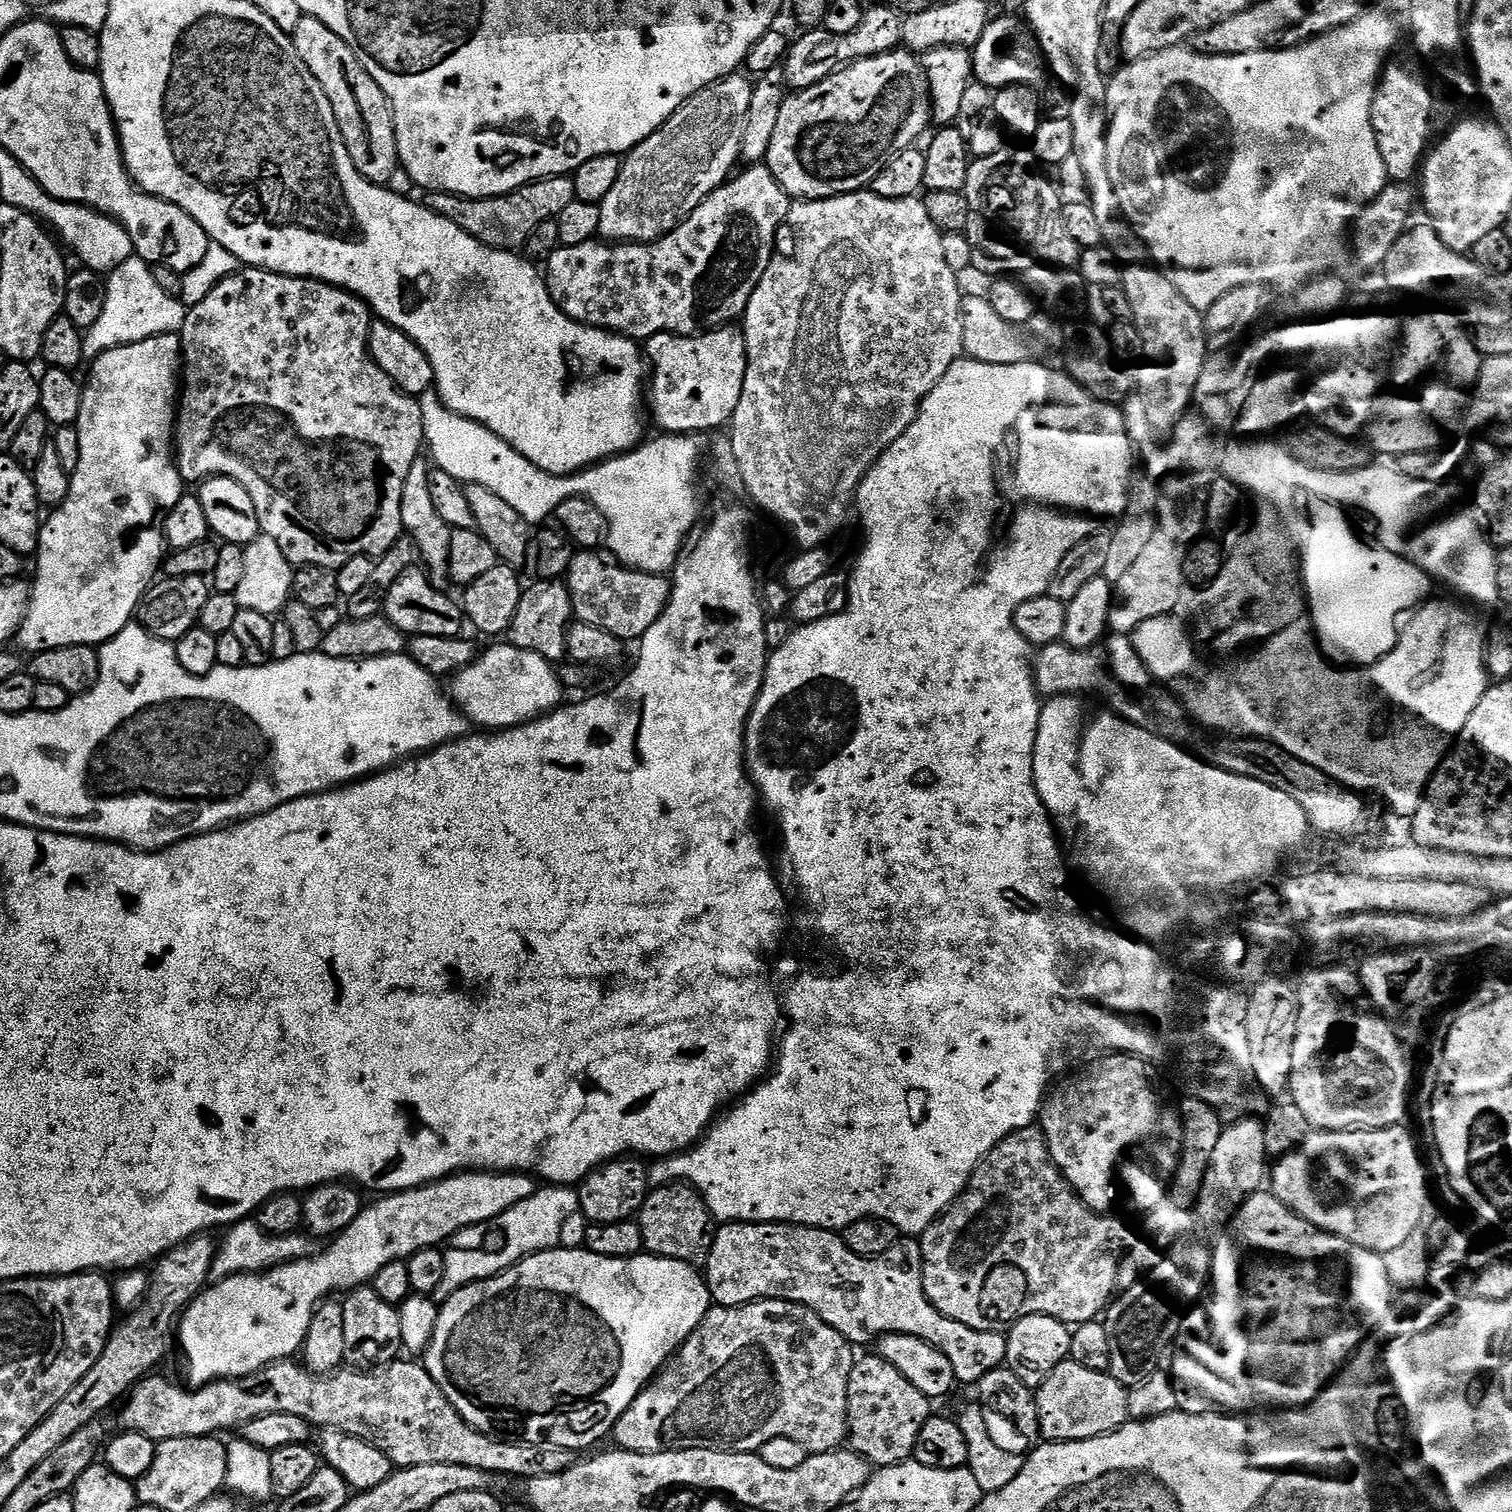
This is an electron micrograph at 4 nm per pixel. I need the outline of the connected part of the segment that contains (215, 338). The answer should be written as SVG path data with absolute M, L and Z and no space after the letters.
M241 267L233 276L227 276L202 302L191 305L184 313L184 326L180 329L182 357L182 391L178 396L178 415L174 433L174 455L180 478L185 482L203 482L214 476L229 476L250 494L258 514L260 531L274 538L282 554L294 566L317 564L333 570L341 568L350 558L370 556L379 558L396 545L405 535L402 522L402 485L410 466L425 447L422 410L417 397L407 396L368 352L368 335L374 319L367 304L358 296L345 292L335 284L303 276L284 276L267 268Z

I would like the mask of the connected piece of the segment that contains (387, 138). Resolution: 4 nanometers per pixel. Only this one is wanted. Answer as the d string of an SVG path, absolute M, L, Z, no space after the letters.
M303 15L290 35L298 50L298 58L302 58L310 74L318 78L318 86L326 90L326 98L330 98L330 106L334 106L334 118L354 166L371 184L387 185L396 168L398 172L398 157L392 104L382 86L370 78L362 62L358 62L354 50L350 50L350 46L346 46L334 30L313 16Z

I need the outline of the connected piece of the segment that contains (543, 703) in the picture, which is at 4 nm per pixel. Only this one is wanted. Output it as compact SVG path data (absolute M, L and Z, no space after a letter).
M507 642L493 644L496 645L485 652L483 649L475 660L461 668L450 680L450 695L456 707L473 725L481 724L484 730L516 728L561 707L562 685L557 669L550 661Z

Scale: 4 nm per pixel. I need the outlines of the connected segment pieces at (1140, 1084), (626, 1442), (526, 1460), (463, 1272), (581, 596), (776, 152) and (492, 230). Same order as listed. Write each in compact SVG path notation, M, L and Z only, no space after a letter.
M1100 1054L1093 1064L1078 1069L1057 1088L1055 1085L1045 1095L1038 1113L1038 1127L1044 1133L1050 1158L1082 1203L1097 1214L1111 1213L1124 1192L1141 1213L1151 1212L1165 1203L1166 1189L1178 1163L1182 1124L1164 1101L1152 1071L1153 1065L1138 1056Z
M754 1300L750 1304L742 1304L739 1308L721 1308L713 1306L702 1318L702 1322L686 1338L686 1342L677 1348L667 1364L652 1377L651 1381L634 1398L634 1402L618 1418L614 1429L614 1437L625 1452L638 1454L658 1454L659 1452L677 1452L701 1448L702 1450L718 1450L719 1452L755 1452L770 1438L790 1438L802 1446L805 1453L837 1451L845 1443L848 1435L848 1379L854 1363L853 1345L838 1330L834 1330L818 1314L814 1314L802 1304L792 1304L789 1300Z
M397 1358L390 1364L371 1370L337 1370L327 1374L317 1374L305 1368L303 1363L295 1359L273 1360L257 1372L252 1372L243 1378L233 1378L220 1392L222 1407L219 1411L228 1416L228 1422L234 1426L243 1425L245 1420L262 1418L262 1414L298 1414L309 1426L321 1424L327 1430L344 1432L348 1436L357 1436L360 1440L370 1442L392 1460L393 1465L400 1468L410 1466L426 1466L430 1462L450 1462L454 1466L470 1466L479 1472L495 1474L501 1472L504 1476L524 1476L525 1481L539 1476L558 1474L575 1464L577 1453L568 1448L559 1448L549 1444L525 1444L512 1438L497 1438L487 1432L480 1432L474 1426L467 1424L450 1406L446 1394L430 1378L428 1369L423 1363L416 1364L412 1358Z
M552 1186L537 1187L533 1196L518 1202L518 1206L514 1206L500 1217L498 1224L499 1227L504 1227L504 1236L508 1241L505 1242L504 1248L498 1249L497 1252L482 1252L470 1248L447 1249L444 1252L445 1273L438 1286L430 1294L430 1298L438 1306L442 1306L458 1289L497 1276L512 1267L517 1260L523 1260L525 1256L533 1256L536 1252L547 1252L557 1247L556 1192L557 1189Z
M607 550L577 551L568 567L566 583L572 599L573 617L581 624L598 626L598 630L606 630L610 634L614 634L622 642L639 641L646 634L646 630L650 630L650 626L654 626L654 622L658 622L658 618L666 610L672 593L672 581L667 575L627 568Z
M893 50L845 64L822 82L785 95L766 157L770 174L774 174L778 186L782 186L785 194L796 202L828 200L831 196L861 191L866 184L864 172L879 171L893 155L896 139L912 116L912 103L916 100L920 80L922 84L921 61L907 50Z
M571 175L535 180L532 184L522 185L516 192L507 192L501 196L470 198L449 192L428 192L425 197L422 200L424 207L434 214L454 222L454 226L466 230L466 234L478 238L478 242L486 247L505 250L523 249L526 238L530 238L541 222L556 219L562 210L566 210L566 206L570 206L570 202L577 200Z

